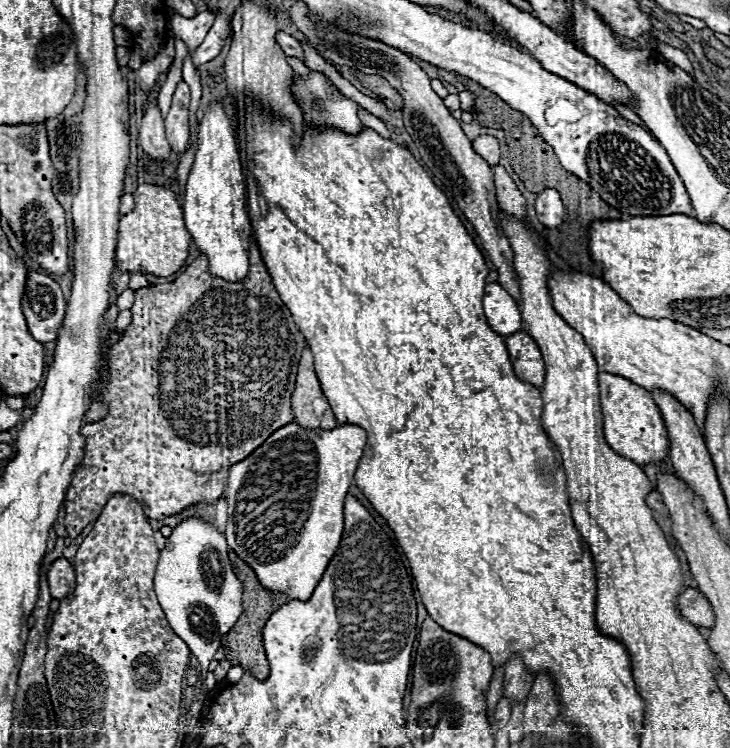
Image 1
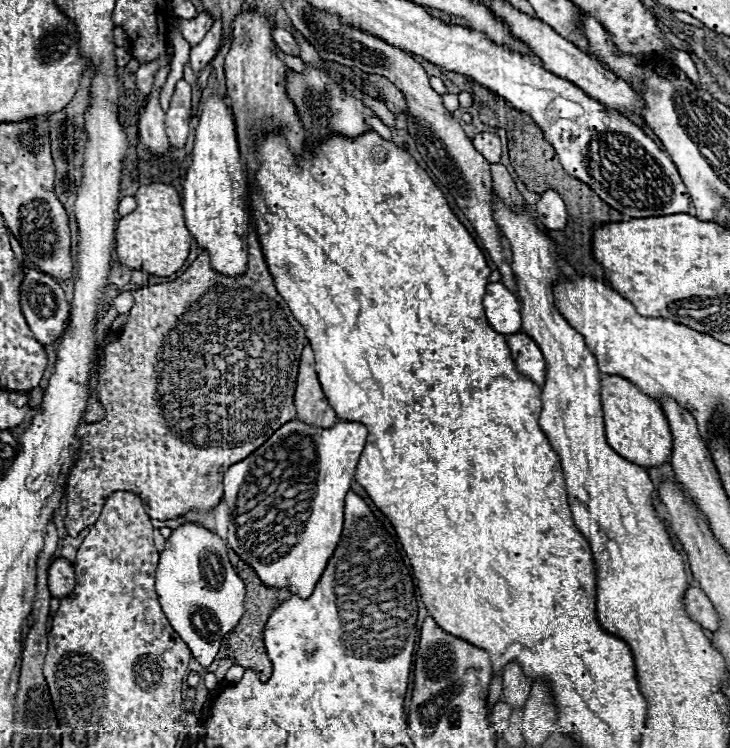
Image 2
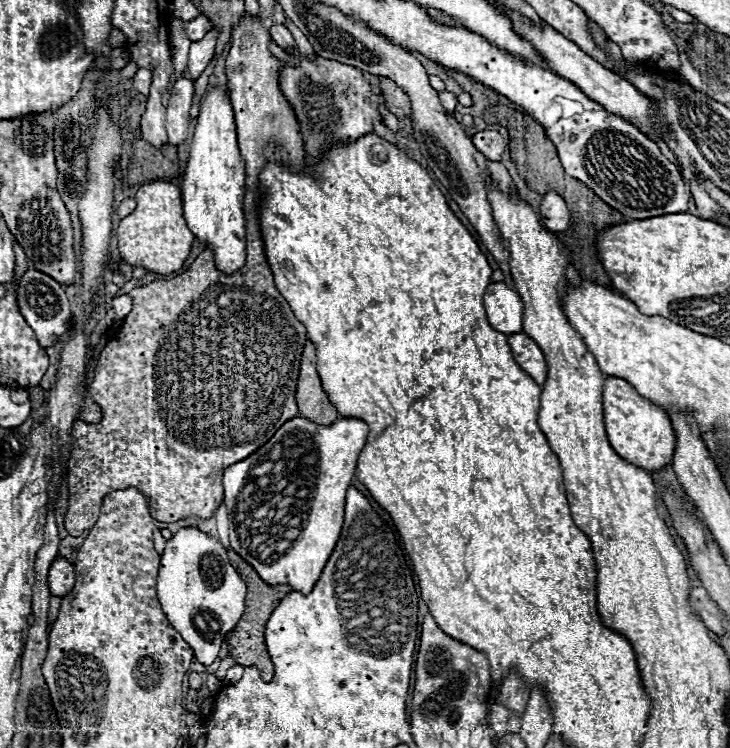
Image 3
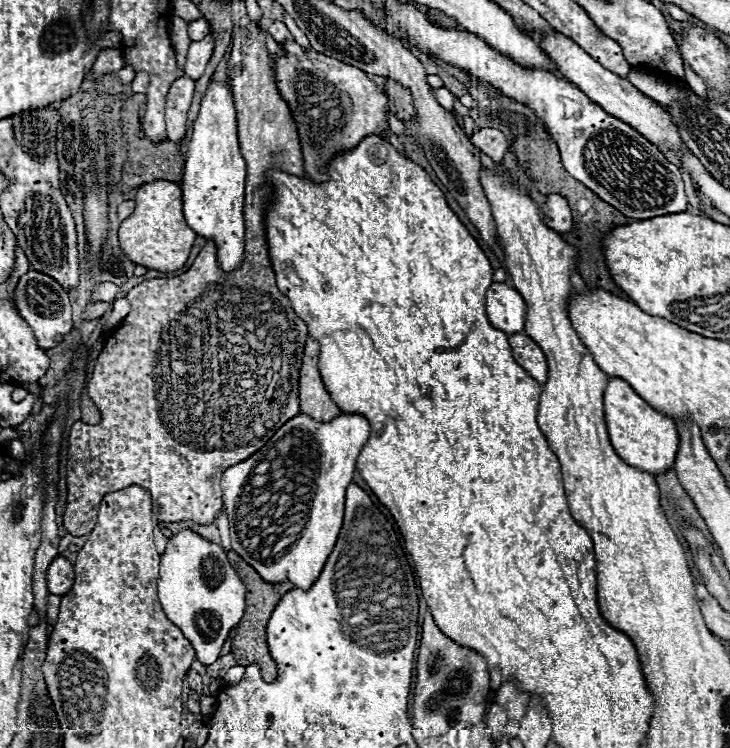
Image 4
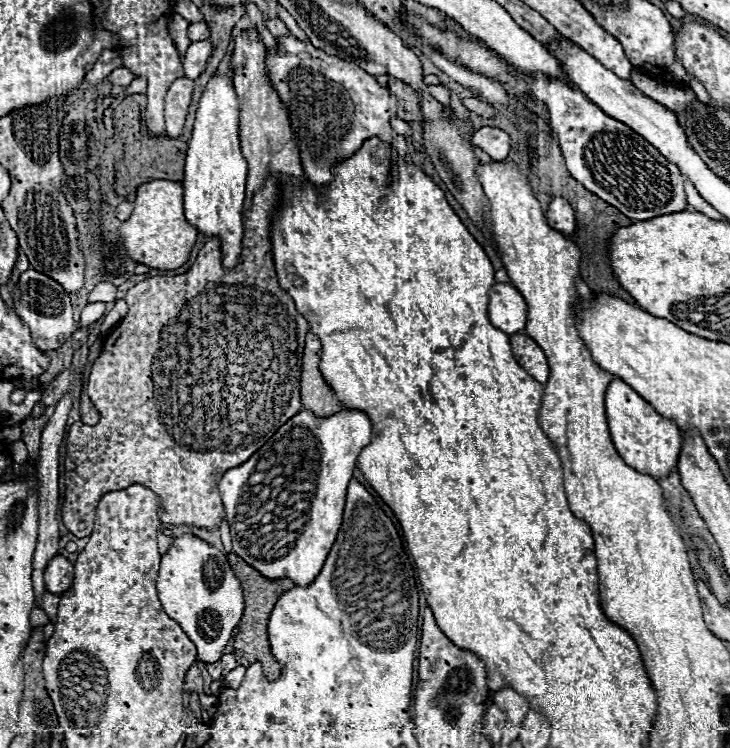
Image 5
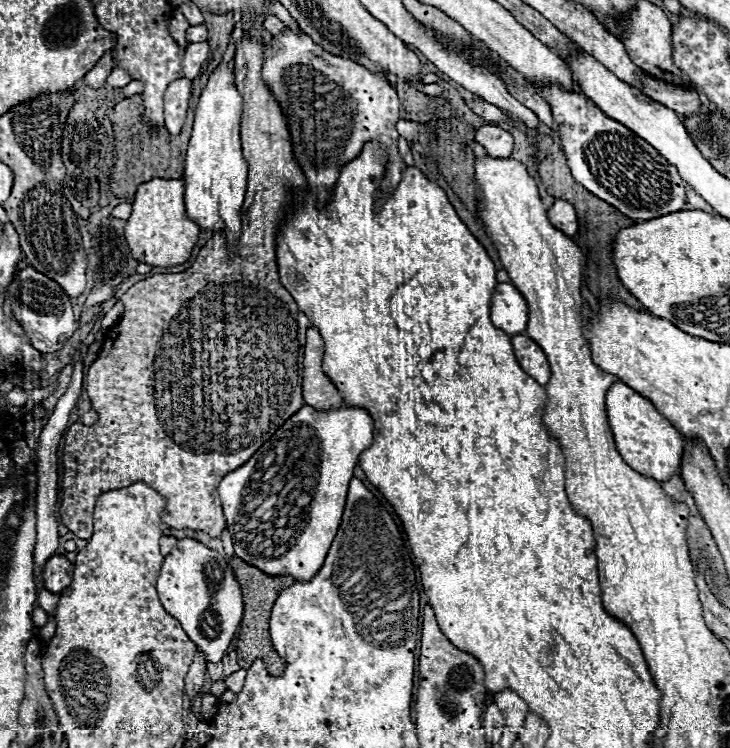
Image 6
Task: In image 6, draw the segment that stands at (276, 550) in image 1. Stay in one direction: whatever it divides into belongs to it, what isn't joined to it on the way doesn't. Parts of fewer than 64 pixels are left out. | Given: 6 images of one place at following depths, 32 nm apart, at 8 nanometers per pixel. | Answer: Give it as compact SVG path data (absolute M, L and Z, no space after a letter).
M302 406L280 430L276 430L276 434L240 468L228 472L220 486L218 486L218 492L220 492L220 500L222 500L222 506L224 506L224 514L226 514L226 522L228 522L228 530L232 534L232 540L234 540L234 552L238 558L242 558L244 562L248 562L250 566L256 566L258 570L262 570L264 574L268 576L292 576L296 582L308 582L308 578L312 578L312 574L316 574L316 570L320 570L320 566L324 564L324 558L330 550L330 544L332 544L332 538L336 536L336 530L340 528L340 522L342 522L342 510L344 510L344 504L346 504L346 492L348 492L348 484L352 480L352 472L356 468L356 462L358 462L358 456L364 448L368 448L372 444L372 418L366 410L362 408L352 408L352 406L344 406L340 410L330 410L330 412L314 412L314 408L310 406Z

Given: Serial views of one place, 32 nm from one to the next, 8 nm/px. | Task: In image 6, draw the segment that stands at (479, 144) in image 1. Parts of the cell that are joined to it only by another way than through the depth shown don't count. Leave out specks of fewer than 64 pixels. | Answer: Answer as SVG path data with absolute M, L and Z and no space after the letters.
M482 126L476 130L474 134L474 140L484 146L486 154L492 156L492 158L508 158L510 152L512 152L512 146L514 146L514 140L512 136L498 128L498 126Z

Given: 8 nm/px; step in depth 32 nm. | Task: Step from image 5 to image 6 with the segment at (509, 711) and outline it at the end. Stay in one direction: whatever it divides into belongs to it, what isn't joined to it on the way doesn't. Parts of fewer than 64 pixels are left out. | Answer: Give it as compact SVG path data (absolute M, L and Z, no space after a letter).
M512 690L496 692L494 702L502 710L504 722L506 722L508 728L518 730L524 724L526 716L528 716L528 704L516 692L512 692Z

